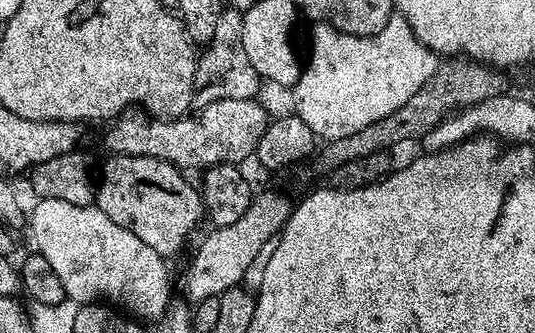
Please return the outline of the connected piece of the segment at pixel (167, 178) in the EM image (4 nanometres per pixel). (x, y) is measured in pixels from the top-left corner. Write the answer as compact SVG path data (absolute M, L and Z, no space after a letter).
M111 155L109 159L102 168L102 176L100 172L96 180L96 206L104 214L108 214L108 218L112 218L116 226L124 226L124 230L136 234L136 238L140 238L144 246L152 246L156 254L163 258L176 255L185 246L186 239L193 234L194 227L204 220L202 194L195 181L193 184L183 169L160 158Z

